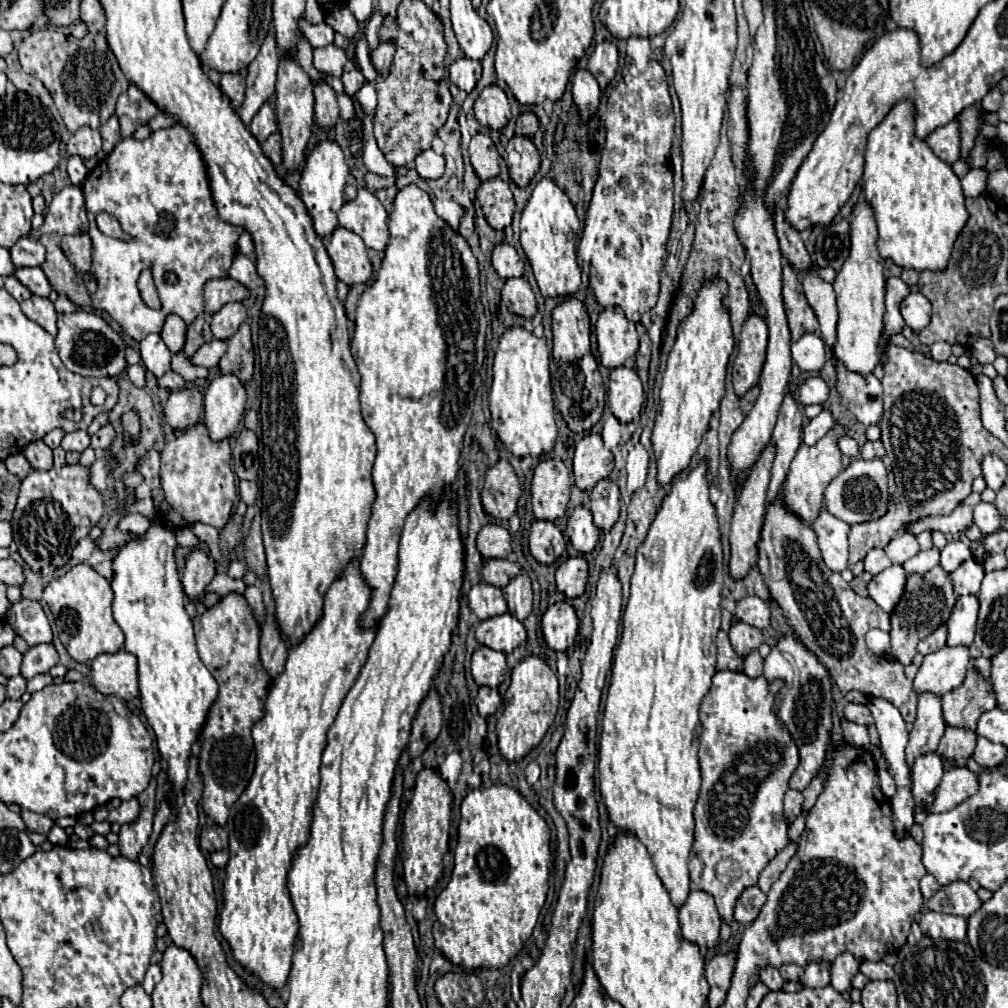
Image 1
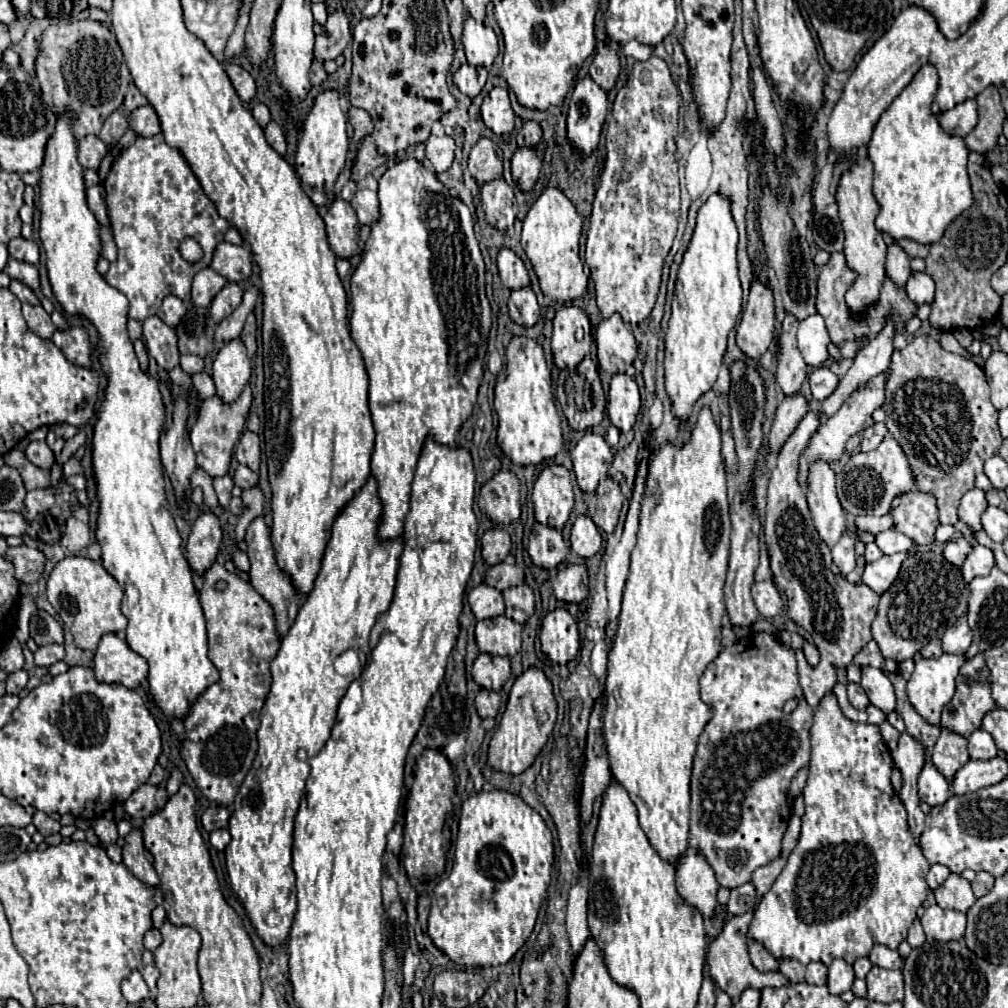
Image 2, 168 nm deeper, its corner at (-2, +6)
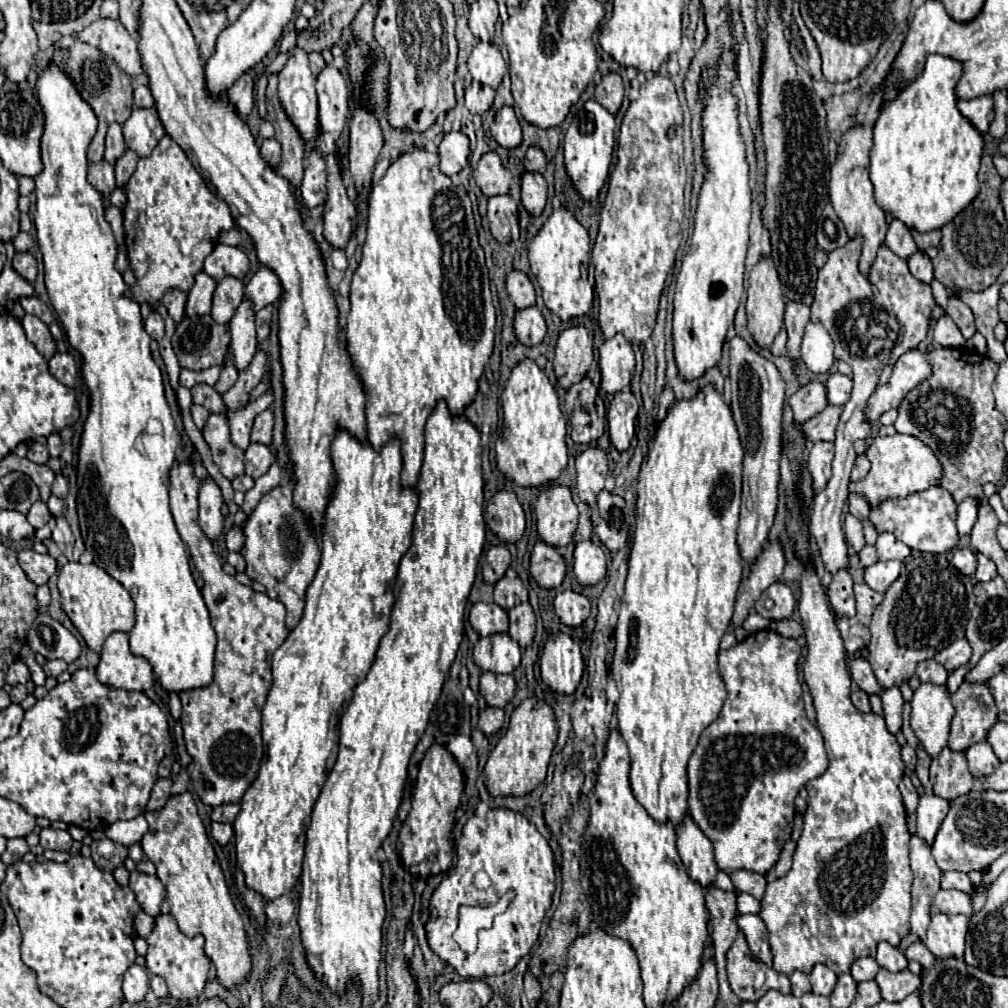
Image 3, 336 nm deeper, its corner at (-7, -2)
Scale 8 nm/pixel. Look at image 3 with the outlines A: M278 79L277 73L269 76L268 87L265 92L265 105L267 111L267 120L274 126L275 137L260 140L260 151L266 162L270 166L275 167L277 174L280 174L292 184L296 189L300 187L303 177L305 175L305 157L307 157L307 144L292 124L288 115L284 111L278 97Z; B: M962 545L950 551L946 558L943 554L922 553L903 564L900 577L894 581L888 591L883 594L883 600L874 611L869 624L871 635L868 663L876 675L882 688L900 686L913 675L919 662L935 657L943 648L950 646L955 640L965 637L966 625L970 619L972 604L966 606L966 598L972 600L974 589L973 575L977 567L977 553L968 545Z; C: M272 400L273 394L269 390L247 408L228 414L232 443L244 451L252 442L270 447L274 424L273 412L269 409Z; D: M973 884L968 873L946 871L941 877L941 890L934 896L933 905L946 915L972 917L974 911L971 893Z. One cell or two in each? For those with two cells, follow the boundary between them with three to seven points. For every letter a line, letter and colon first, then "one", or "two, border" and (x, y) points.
A: two, border (275, 136), (281, 146), (281, 157), (277, 167)
B: two, border (949, 555), (950, 562), (956, 568), (972, 577)
C: two, border (268, 409), (264, 409), (253, 420), (249, 436), (251, 442)
D: two, border (941, 889), (953, 888), (970, 893)

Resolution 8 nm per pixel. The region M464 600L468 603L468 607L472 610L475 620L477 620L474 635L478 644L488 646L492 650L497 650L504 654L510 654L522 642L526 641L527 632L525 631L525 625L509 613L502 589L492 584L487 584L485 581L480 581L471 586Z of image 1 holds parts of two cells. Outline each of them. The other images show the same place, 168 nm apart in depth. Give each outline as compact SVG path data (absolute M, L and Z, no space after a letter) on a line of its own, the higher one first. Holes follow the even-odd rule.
M485 581L472 585L464 600L468 603L468 607L477 621L508 612L507 601L502 589L487 584Z
M509 611L477 621L475 625L478 644L504 654L510 654L527 639L525 625Z

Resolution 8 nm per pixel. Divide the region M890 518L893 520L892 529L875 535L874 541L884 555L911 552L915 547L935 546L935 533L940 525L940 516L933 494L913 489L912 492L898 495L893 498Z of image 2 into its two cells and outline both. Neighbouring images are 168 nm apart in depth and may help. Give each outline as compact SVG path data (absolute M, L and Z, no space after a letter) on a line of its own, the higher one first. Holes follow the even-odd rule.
M913 489L912 492L898 495L893 498L890 518L893 520L892 529L911 538L915 547L935 546L935 533L940 525L940 516L937 501L933 494Z
M890 529L875 535L875 544L884 555L893 555L900 552L911 552L915 545L911 538L898 530Z

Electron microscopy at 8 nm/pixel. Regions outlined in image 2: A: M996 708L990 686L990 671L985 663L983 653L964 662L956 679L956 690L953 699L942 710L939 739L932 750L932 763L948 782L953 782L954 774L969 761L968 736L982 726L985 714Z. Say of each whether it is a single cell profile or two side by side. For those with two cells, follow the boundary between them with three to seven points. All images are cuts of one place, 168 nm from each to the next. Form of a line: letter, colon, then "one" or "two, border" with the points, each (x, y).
A: two, border (940, 727), (942, 726), (967, 738)

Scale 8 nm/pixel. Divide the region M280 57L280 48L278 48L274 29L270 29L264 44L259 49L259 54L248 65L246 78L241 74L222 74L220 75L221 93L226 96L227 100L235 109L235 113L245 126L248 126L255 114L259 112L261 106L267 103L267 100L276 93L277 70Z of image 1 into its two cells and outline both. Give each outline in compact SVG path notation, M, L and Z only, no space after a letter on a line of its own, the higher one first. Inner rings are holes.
M270 29L259 54L248 65L246 75L246 91L243 103L235 109L235 113L245 126L248 126L261 106L276 93L277 70L280 57L274 29Z
M222 74L220 75L220 89L232 108L239 108L246 91L246 78L241 74Z

